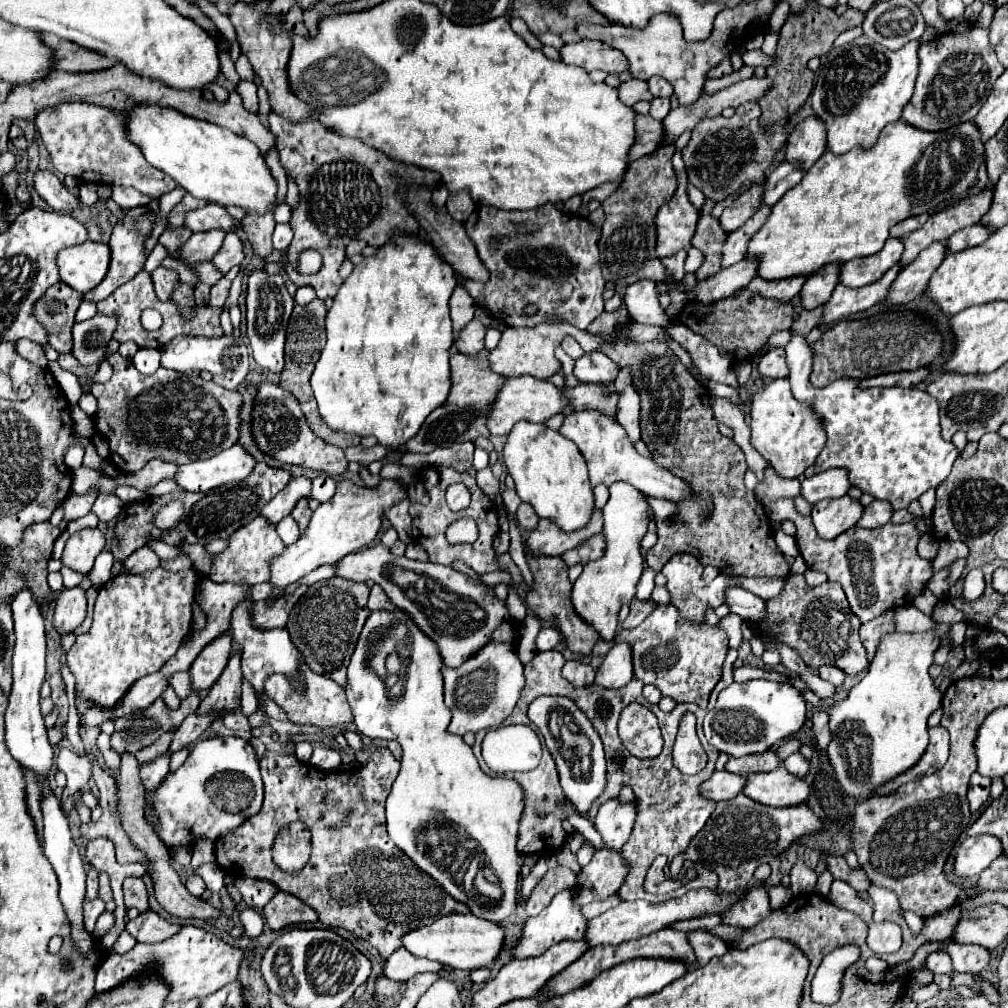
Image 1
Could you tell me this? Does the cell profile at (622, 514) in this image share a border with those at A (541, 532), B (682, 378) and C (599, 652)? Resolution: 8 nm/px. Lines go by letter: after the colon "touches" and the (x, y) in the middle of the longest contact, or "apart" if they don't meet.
A: touches (603, 520)
B: touches (644, 560)
C: touches (605, 640)

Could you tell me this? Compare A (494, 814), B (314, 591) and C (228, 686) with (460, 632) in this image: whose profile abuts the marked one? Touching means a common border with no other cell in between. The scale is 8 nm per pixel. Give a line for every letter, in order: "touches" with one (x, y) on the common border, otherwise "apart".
A: touches (422, 632)
B: touches (349, 579)
C: apart

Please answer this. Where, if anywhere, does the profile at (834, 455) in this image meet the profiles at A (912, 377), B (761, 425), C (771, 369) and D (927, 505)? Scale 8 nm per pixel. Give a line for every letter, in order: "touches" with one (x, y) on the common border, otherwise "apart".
A: touches (883, 387)
B: touches (816, 415)
C: touches (786, 362)
D: touches (925, 492)

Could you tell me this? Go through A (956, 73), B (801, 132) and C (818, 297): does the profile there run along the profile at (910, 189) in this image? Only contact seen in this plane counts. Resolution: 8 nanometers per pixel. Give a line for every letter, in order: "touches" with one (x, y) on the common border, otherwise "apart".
A: touches (933, 131)
B: touches (815, 162)
C: touches (823, 267)

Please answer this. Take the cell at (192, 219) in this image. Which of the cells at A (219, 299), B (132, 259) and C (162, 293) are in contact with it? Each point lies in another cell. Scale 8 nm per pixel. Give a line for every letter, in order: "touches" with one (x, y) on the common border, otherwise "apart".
A: apart
B: apart
C: apart

